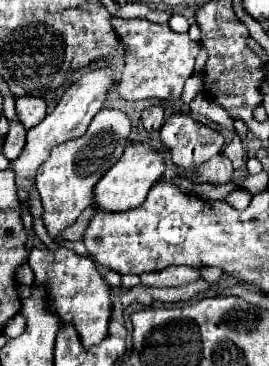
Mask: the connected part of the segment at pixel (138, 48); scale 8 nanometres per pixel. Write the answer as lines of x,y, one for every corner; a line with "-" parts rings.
113,16
111,24
125,44
125,68
117,84
119,98
179,100
185,80
193,74
193,64
199,52
199,44
189,40
189,34
175,34
167,24
153,24
143,18
123,20

